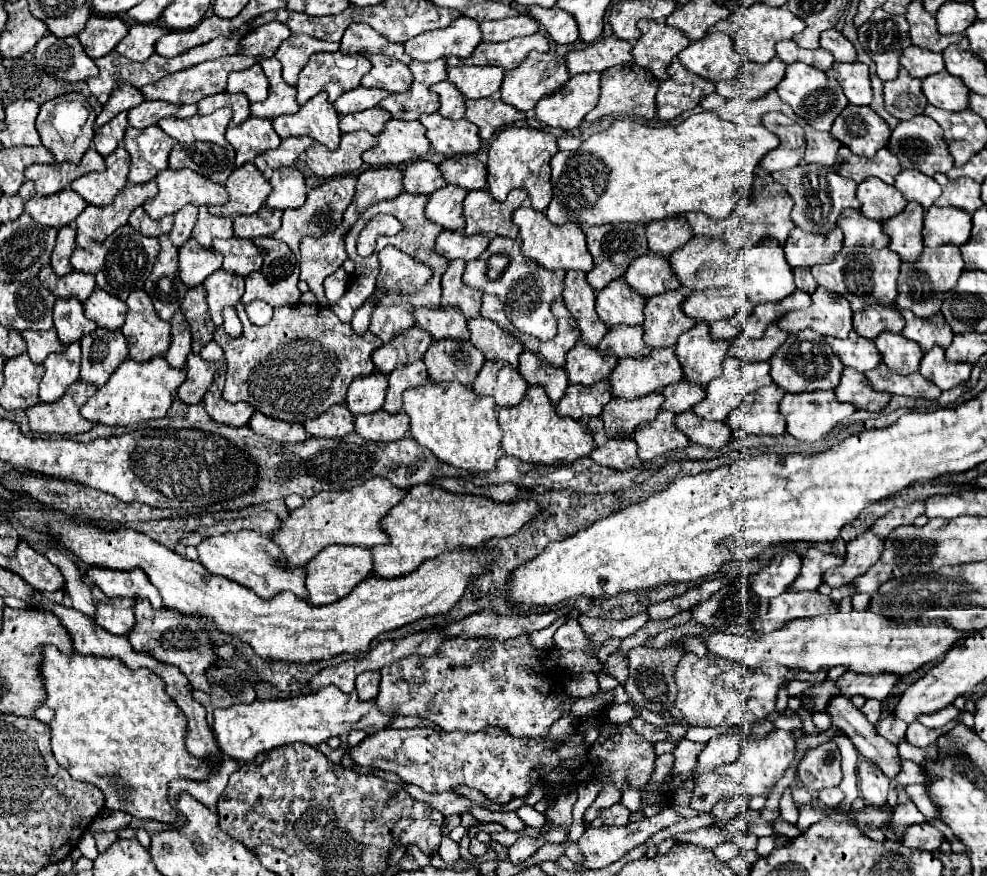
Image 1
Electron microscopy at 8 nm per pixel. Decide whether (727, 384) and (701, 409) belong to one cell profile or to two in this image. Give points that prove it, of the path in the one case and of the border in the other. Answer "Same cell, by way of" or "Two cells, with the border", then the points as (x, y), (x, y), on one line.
Same cell, by way of (715, 399)

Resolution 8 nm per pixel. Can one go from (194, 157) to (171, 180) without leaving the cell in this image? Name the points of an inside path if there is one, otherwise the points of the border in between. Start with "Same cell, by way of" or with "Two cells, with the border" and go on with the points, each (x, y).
Two cells, with the border (168, 168), (174, 170), (189, 168), (199, 173), (199, 175), (203, 175), (203, 177), (211, 179), (211, 181), (214, 181), (215, 183), (225, 184)

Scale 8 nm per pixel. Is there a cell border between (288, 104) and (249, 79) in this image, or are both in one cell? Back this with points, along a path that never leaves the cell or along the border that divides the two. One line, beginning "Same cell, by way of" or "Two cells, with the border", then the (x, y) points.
Two cells, with the border (250, 102), (265, 101), (269, 94), (270, 87), (268, 83), (268, 78), (265, 77), (265, 72), (262, 70), (260, 63)

